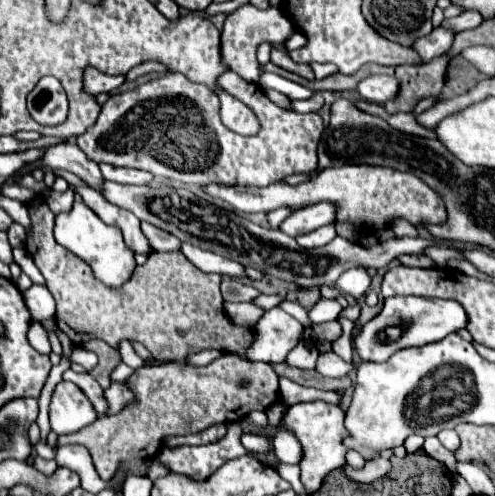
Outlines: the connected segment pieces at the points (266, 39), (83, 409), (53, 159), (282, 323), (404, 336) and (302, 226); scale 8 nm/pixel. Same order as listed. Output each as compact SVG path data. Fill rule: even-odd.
M242 5L238 11L226 17L224 29L222 29L222 41L220 41L220 53L222 53L222 65L228 71L238 73L242 79L250 83L259 83L260 69L256 58L256 49L260 43L272 43L272 45L282 45L288 41L288 37L296 31L294 23L278 9L278 7L268 7L268 9L256 9L254 5Z
M60 381L50 403L50 429L56 435L70 435L98 419L94 407L72 383Z
M74 141L52 145L46 149L44 157L40 159L42 165L56 167L56 169L66 169L70 173L76 173L80 179L86 183L98 183L102 179L102 173L98 169L98 163L88 159Z
M280 307L266 311L256 323L256 341L248 349L248 359L266 361L270 365L286 361L286 355L302 339L304 327Z
M388 297L384 309L362 327L354 339L354 347L362 361L386 361L394 351L402 347L418 347L444 339L448 333L464 329L468 323L466 311L454 299L430 299L430 297Z
M322 201L322 203L314 203L310 207L294 211L280 225L280 229L290 237L298 237L298 235L306 235L310 231L316 231L318 227L330 225L334 221L336 221L336 205L330 201Z

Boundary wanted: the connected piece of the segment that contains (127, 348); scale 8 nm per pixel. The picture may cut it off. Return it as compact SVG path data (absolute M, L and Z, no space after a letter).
M122 341L122 343L120 343L120 357L122 357L122 361L124 361L128 367L132 367L132 369L144 367L144 359L136 355L134 347L132 347L128 341Z

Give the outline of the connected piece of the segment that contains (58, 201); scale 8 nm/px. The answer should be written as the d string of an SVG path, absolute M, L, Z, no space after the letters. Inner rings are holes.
M72 187L66 191L66 193L46 193L46 203L48 203L48 207L50 207L50 211L52 213L62 213L62 211L68 211L70 207L72 207L72 203L74 203L74 191L72 191Z

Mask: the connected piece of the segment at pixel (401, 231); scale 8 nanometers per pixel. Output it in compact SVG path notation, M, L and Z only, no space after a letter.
M404 219L394 220L390 227L397 237L417 237L419 235L417 227Z

